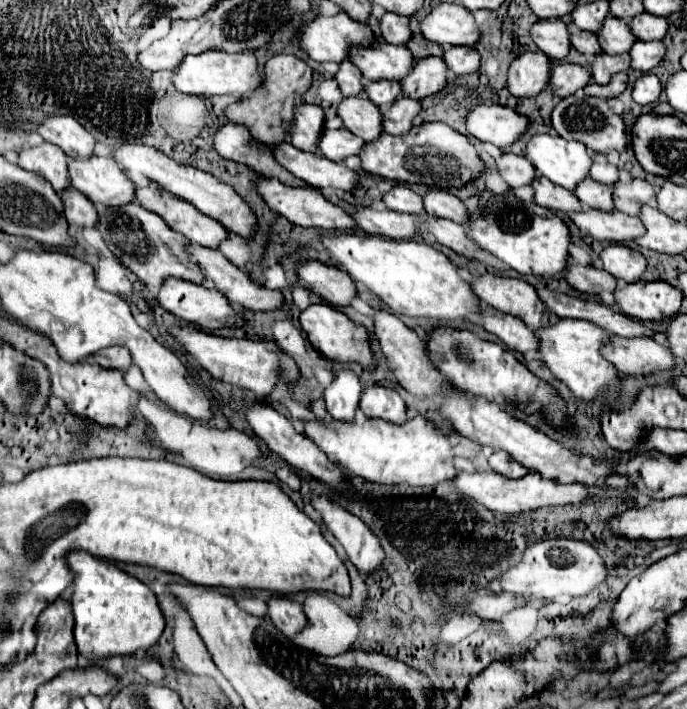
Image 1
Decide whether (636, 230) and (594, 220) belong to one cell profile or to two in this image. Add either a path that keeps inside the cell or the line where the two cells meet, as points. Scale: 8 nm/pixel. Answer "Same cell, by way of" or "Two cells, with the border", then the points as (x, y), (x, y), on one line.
Same cell, by way of (605, 231)

